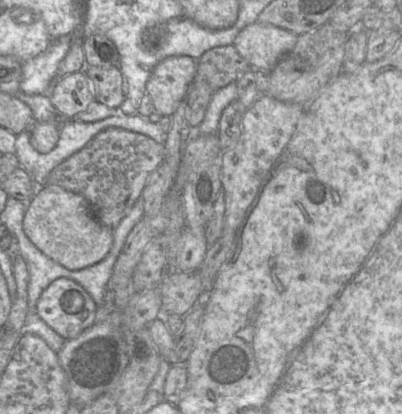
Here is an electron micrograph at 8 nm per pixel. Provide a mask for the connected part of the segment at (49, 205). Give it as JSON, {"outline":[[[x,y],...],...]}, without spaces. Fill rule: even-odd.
{"outline":[[[57,185],[38,188],[26,210],[23,230],[43,254],[69,270],[79,270],[101,261],[113,243],[113,229],[96,218],[87,200]]]}

